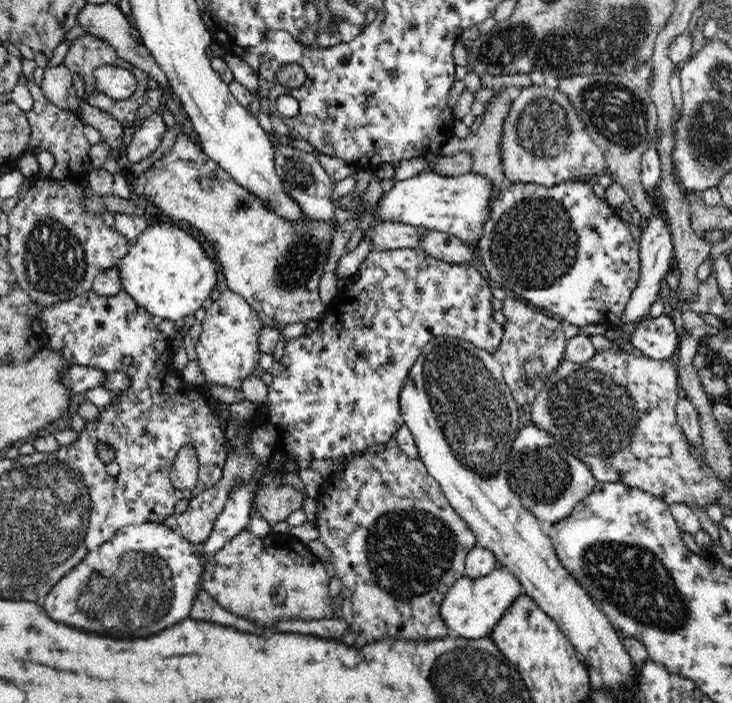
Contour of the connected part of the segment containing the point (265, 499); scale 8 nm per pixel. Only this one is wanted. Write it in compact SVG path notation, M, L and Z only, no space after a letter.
M285 483L264 485L255 498L256 509L271 526L286 521L290 514L303 509L305 499L300 489Z

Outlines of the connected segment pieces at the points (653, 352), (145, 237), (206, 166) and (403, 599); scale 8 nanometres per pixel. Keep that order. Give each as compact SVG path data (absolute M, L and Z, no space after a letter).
M648 315L631 334L631 346L644 357L656 360L676 359L678 332L670 317Z
M168 222L150 223L146 230L136 239L136 243L129 246L128 254L118 262L118 277L122 283L122 290L140 306L144 311L152 314L156 321L180 320L184 316L194 314L202 308L210 292L216 289L218 282L218 268L214 265L200 242L182 228Z
M180 132L177 141L160 160L150 168L135 176L131 182L135 193L154 204L162 214L172 220L184 220L196 228L214 246L222 266L227 288L242 296L255 311L275 324L296 324L318 320L325 314L326 307L318 295L320 278L328 260L332 237L338 226L332 220L306 218L290 222L280 218L273 210L268 210L263 200L247 192L222 168L219 168L202 149Z
M399 445L391 448L380 448L368 450L361 455L352 456L346 460L341 472L334 474L329 481L325 482L323 491L317 497L316 523L319 533L319 541L324 543L329 552L331 560L336 569L336 577L340 579L342 587L351 591L352 611L354 626L364 632L371 641L378 640L412 640L413 642L442 640L448 636L447 626L440 616L440 605L444 600L449 588L460 578L465 577L465 558L468 552L477 545L474 532L456 510L450 506L445 494L441 491L439 484L428 474L425 464L418 458L409 457Z

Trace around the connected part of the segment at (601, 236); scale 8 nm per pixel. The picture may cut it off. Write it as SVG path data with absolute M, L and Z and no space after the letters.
M592 180L566 181L545 187L507 183L491 204L484 233L476 244L477 258L488 271L489 281L510 295L560 320L576 326L618 326L640 278L640 243L606 200L594 193Z

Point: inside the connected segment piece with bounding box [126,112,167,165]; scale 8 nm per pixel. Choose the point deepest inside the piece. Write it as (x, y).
(147, 137)

